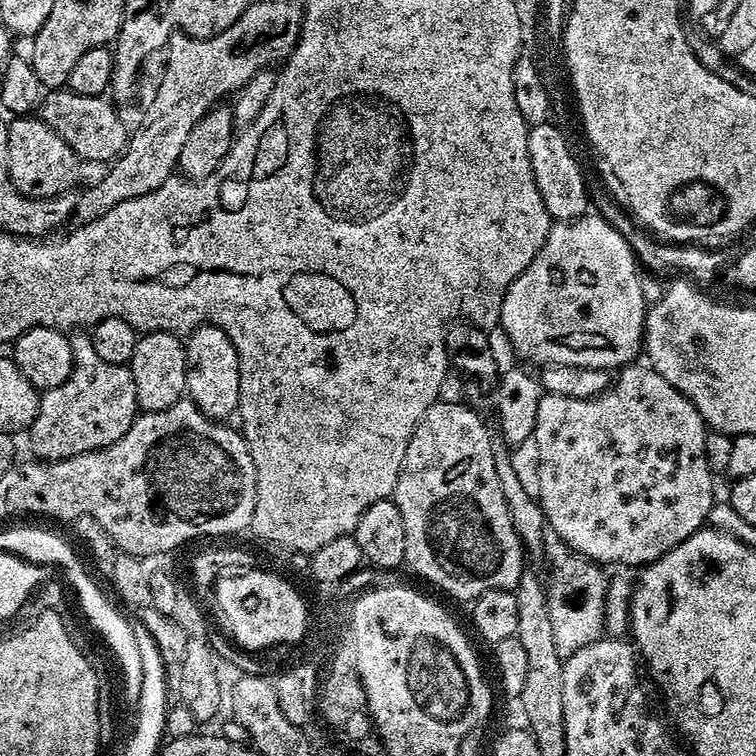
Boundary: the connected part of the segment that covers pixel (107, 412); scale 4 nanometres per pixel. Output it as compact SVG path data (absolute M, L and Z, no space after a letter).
M76 334L71 337L74 364L72 377L62 386L43 393L40 401L40 413L30 429L32 436L32 452L37 461L68 460L72 456L81 456L87 452L97 452L117 444L126 438L129 430L136 425L138 413L141 411L138 394L134 386L131 367L110 366L110 362L102 362L92 345L91 335Z

